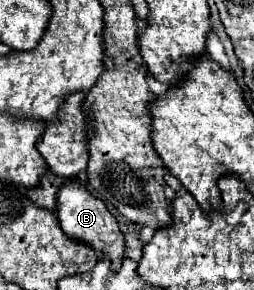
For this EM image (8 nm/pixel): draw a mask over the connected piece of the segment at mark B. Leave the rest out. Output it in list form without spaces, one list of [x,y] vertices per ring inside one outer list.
[[[77,178],[67,180],[59,192],[57,192],[57,218],[63,228],[63,232],[69,238],[81,240],[91,244],[97,252],[103,252],[107,258],[111,258],[113,270],[117,270],[125,258],[125,236],[117,224],[117,220],[111,216],[103,200],[95,198],[83,184],[79,184]]]

